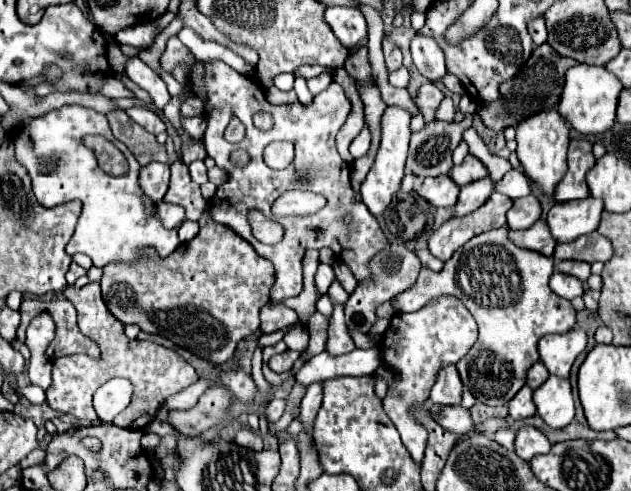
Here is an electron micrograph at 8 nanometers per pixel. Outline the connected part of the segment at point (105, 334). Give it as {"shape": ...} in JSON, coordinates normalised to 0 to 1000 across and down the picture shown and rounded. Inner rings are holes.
{"shape":[[[141,576],[138,589],[119,589],[116,580],[109,580],[100,593],[100,601],[119,621],[122,662],[132,682],[138,682],[141,690],[147,690],[157,703],[160,727],[144,731],[138,723],[119,721],[84,735],[82,780],[81,788],[74,792],[74,821],[81,833],[151,862],[151,833],[144,821],[147,800],[176,768],[201,768],[214,788],[214,804],[211,804],[208,825],[189,849],[182,849],[182,866],[198,870],[198,874],[227,874],[233,862],[239,862],[246,853],[249,829],[265,809],[296,792],[300,784],[306,784],[315,772],[309,752],[284,719],[277,719],[258,703],[249,703],[242,695],[201,690],[195,678],[195,658],[182,654],[182,646],[176,646],[173,629],[163,621],[157,576]]]}

